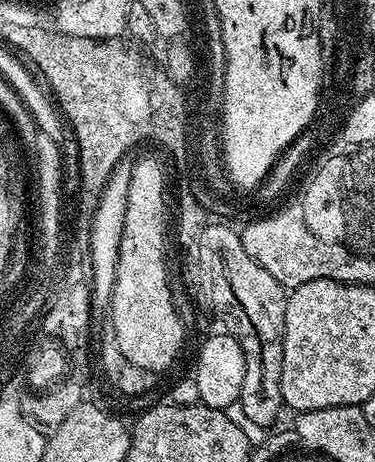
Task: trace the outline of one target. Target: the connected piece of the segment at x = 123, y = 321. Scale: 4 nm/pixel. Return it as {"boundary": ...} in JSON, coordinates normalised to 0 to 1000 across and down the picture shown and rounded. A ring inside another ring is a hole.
{"boundary":[[[392,353],[365,357],[363,387],[352,387],[352,418],[336,422],[336,470],[325,487],[325,513],[315,530],[320,565],[320,604],[304,634],[304,712],[320,716],[325,764],[341,768],[344,781],[384,786],[413,807],[432,807],[469,777],[480,749],[491,742],[491,708],[459,658],[459,639],[448,626],[453,613],[445,569],[427,565],[427,545],[437,535],[437,431],[427,431],[427,387],[421,357]]]}

